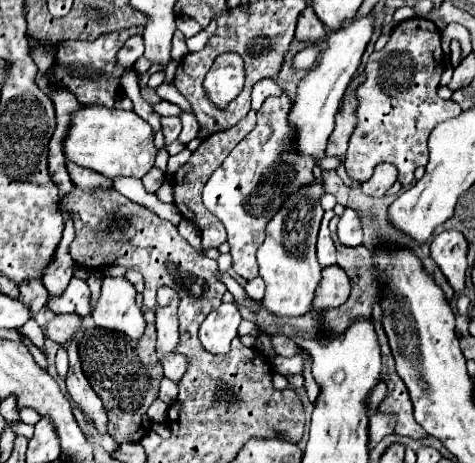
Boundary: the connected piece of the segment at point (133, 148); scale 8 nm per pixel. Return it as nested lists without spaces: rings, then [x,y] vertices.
[[[98,104],[86,106],[84,110],[78,110],[74,114],[72,126],[64,140],[64,152],[68,160],[80,166],[88,166],[90,170],[96,170],[108,178],[142,178],[154,166],[156,158],[154,132],[146,120],[142,120],[132,110],[116,110]]]

